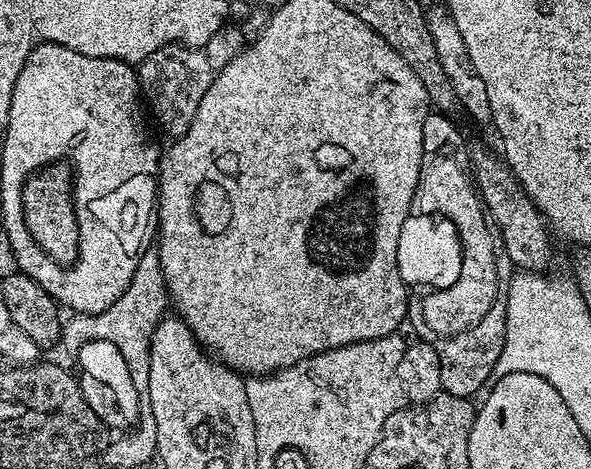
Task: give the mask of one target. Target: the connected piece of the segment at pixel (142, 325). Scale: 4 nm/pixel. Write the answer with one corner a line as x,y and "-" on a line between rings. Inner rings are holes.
150,249
144,254
142,261
138,261
138,269
134,269
130,285
126,285
122,297
118,297
118,301
114,301
110,309
97,315
76,313
71,316
72,320
69,323
67,320
63,324
62,347
65,347
69,353
75,353
90,341
112,341
118,345
120,351
125,352
129,362
140,361
141,368
147,371
150,367
152,334
165,316
167,311
164,310
169,310
169,307
168,286
164,283
160,252

